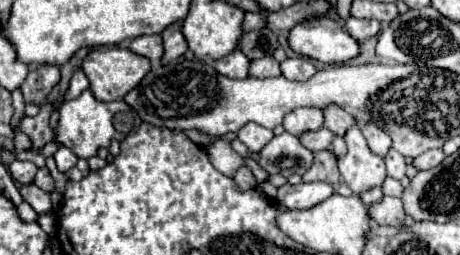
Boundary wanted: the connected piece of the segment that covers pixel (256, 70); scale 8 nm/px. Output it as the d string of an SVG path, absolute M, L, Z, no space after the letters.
M268 56L268 58L260 58L260 60L252 60L248 76L252 78L270 78L270 76L280 76L280 68L278 62Z

